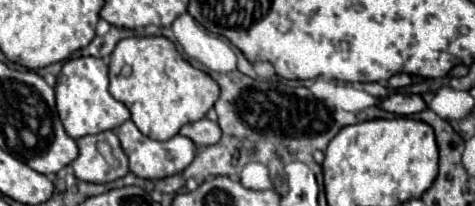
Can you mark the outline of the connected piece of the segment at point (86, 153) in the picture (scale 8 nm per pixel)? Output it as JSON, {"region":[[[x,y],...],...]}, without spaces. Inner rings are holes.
{"region":[[[112,130],[108,132],[110,156],[116,158],[118,166],[112,164],[112,160],[98,150],[98,144],[102,140],[104,140],[102,136],[84,136],[78,140],[80,156],[72,162],[76,178],[84,182],[94,182],[94,184],[106,184],[128,174],[128,158],[120,146],[118,136]]]}

